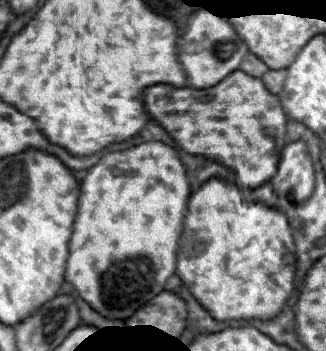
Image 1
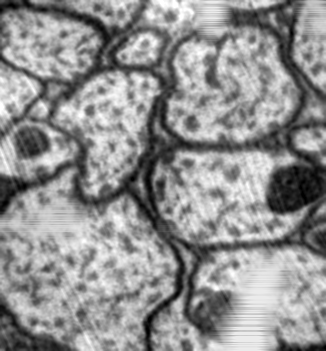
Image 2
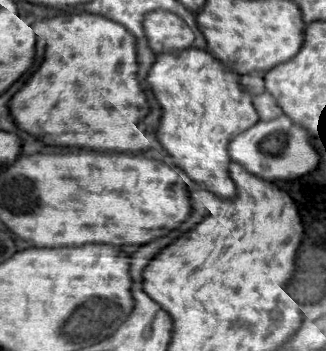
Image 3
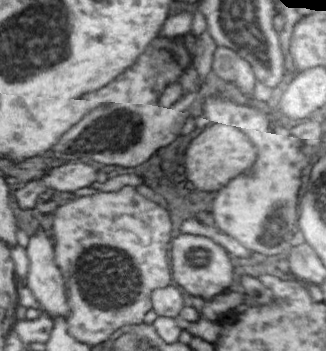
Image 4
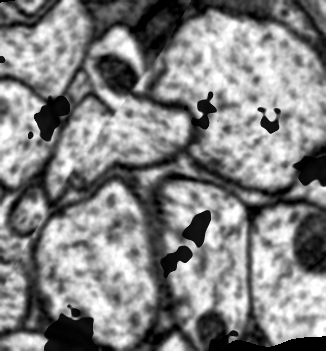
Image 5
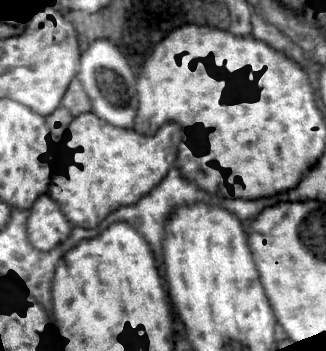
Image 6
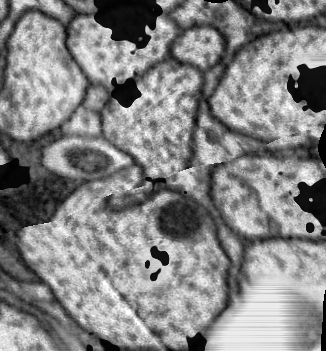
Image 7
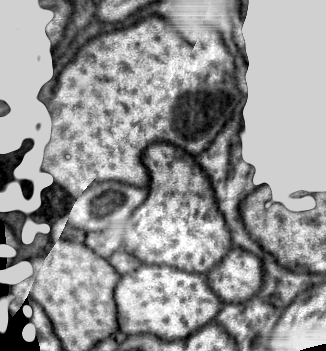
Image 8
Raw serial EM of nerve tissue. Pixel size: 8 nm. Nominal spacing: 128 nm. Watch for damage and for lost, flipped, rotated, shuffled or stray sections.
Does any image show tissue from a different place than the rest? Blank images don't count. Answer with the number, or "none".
4

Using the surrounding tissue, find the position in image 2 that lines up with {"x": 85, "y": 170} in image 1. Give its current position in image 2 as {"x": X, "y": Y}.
{"x": 177, "y": 250}

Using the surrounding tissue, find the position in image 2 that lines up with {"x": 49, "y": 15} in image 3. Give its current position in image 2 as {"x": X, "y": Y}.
{"x": 269, "y": 22}

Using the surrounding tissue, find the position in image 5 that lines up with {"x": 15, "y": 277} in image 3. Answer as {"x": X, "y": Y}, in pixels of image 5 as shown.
{"x": 277, "y": 312}

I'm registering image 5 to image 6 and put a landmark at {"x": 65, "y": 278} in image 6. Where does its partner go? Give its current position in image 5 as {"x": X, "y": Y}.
{"x": 54, "y": 246}

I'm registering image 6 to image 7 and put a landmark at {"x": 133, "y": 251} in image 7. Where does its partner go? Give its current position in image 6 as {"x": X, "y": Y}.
{"x": 226, "y": 141}

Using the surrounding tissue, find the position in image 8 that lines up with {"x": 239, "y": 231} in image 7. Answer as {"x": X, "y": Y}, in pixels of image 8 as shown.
{"x": 239, "y": 94}

